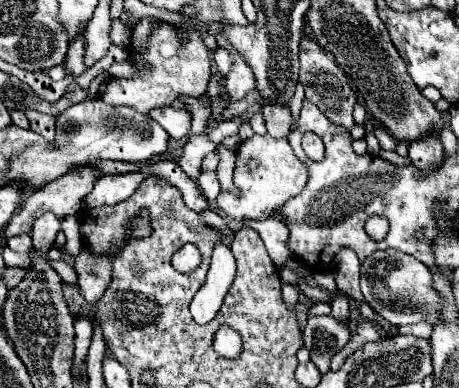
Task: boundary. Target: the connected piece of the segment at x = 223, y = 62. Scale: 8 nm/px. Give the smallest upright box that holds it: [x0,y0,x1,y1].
[213,48,231,76]

